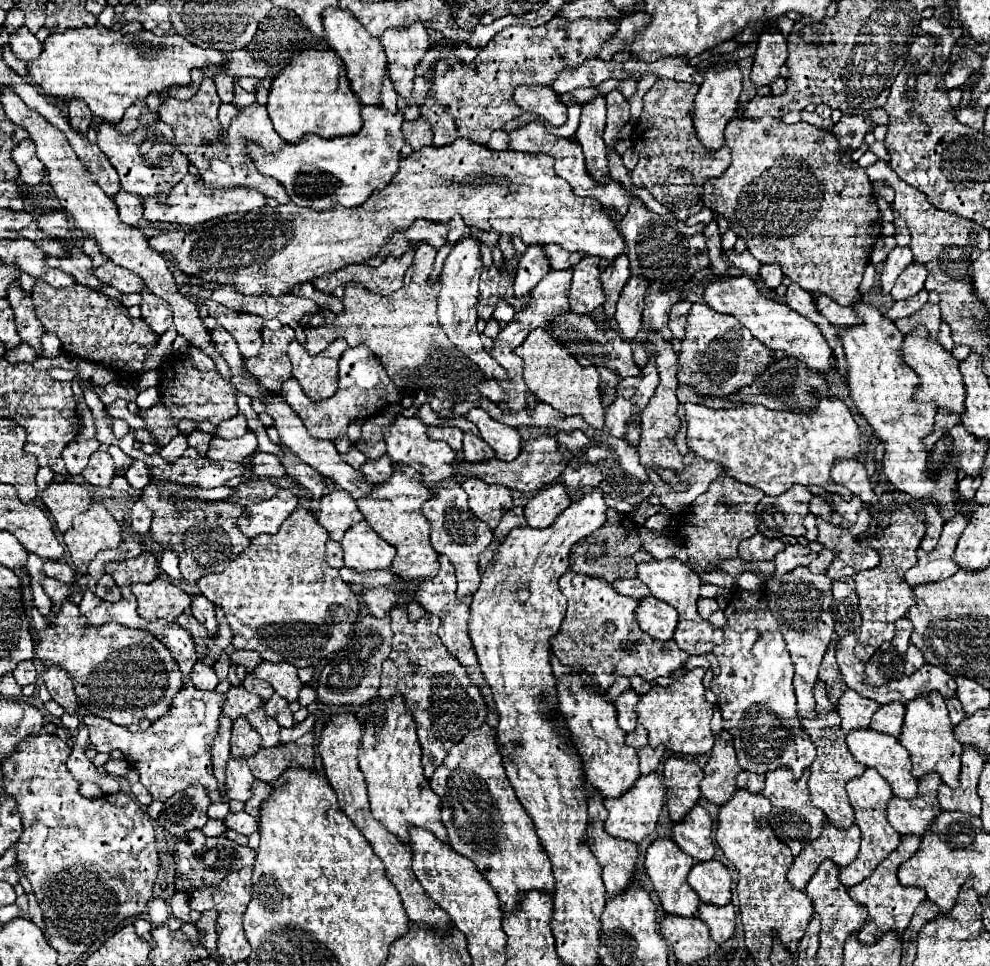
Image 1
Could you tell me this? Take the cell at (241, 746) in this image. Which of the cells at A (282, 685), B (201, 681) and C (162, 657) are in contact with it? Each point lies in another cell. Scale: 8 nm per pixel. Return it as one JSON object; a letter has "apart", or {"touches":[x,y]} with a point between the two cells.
{"A":"apart","B":"apart","C":"apart"}

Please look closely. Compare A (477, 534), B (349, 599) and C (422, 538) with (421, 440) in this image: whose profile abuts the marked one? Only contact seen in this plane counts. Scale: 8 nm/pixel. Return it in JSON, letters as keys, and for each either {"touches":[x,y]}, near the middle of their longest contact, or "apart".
{"A":{"touches":[440,481]},"B":"apart","C":{"touches":[417,473]}}

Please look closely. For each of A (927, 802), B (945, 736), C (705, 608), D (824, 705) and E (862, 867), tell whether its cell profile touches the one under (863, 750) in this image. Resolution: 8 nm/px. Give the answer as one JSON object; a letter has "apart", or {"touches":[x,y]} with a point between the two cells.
{"A":{"touches":[909,798]},"B":{"touches":[909,758]},"C":"apart","D":{"touches":[852,753]},"E":{"touches":[883,778]}}

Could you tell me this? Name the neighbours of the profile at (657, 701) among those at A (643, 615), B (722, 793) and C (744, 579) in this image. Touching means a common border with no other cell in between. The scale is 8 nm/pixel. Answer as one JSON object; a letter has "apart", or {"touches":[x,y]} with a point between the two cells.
{"A":"apart","B":{"touches":[713,744]},"C":"apart"}

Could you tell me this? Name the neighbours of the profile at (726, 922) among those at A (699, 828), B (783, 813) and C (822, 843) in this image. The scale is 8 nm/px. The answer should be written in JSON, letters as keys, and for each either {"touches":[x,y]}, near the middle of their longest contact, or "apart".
{"A":"apart","B":"apart","C":"apart"}

